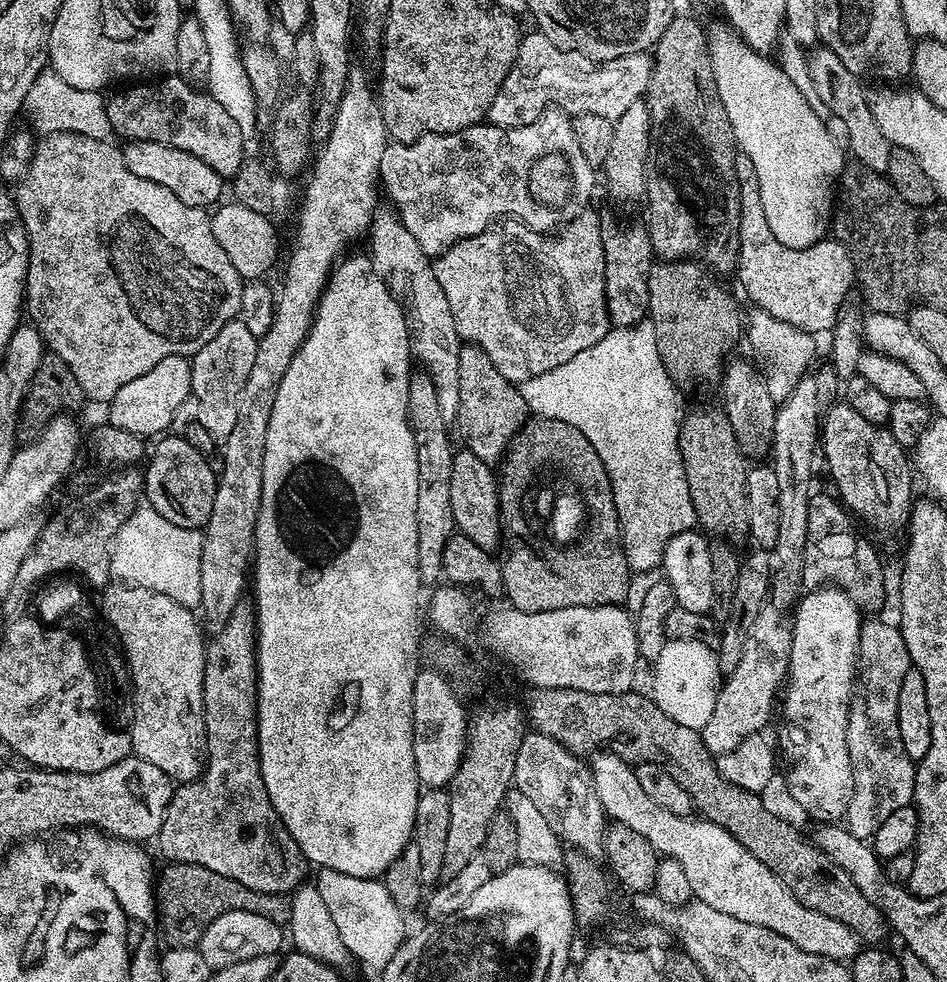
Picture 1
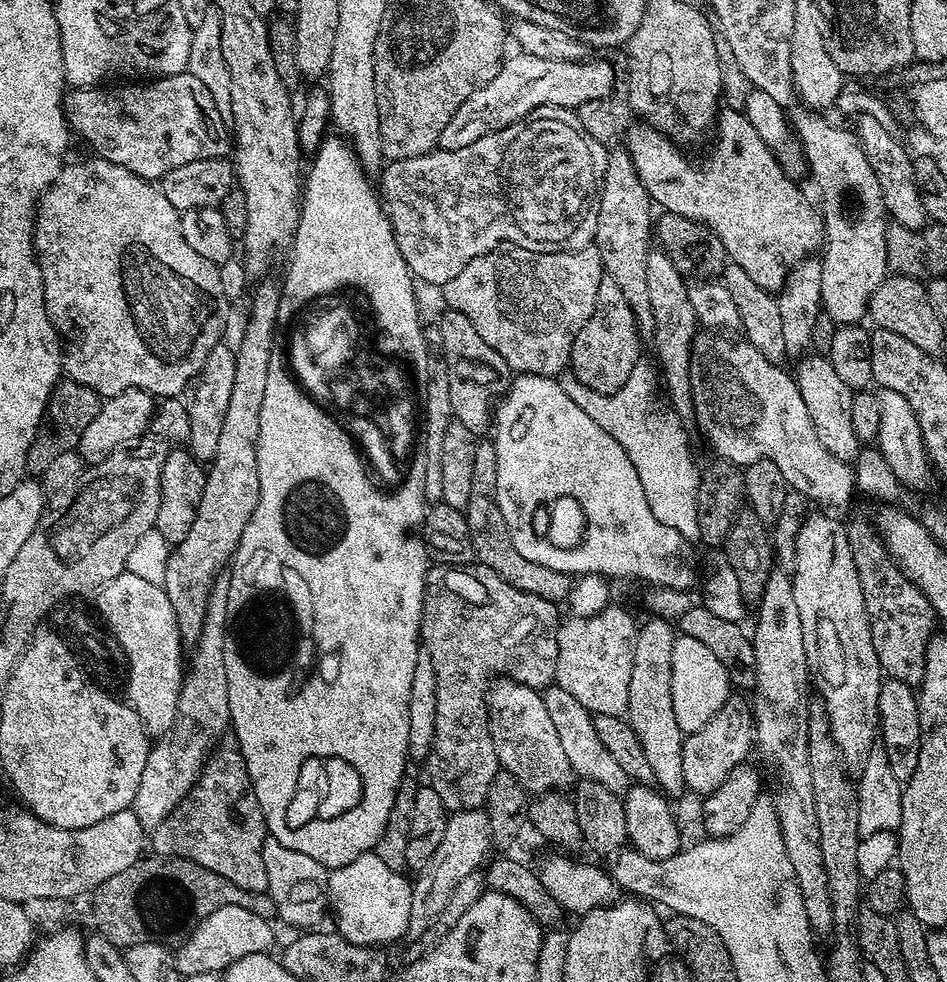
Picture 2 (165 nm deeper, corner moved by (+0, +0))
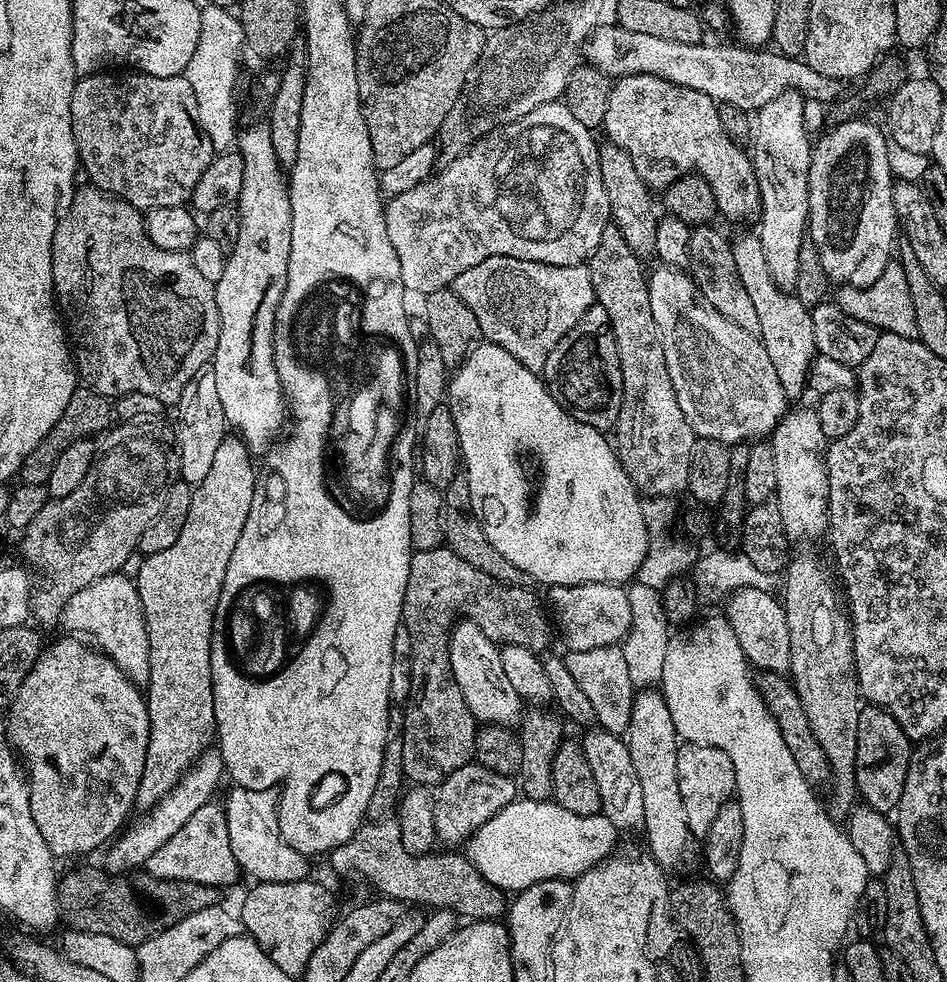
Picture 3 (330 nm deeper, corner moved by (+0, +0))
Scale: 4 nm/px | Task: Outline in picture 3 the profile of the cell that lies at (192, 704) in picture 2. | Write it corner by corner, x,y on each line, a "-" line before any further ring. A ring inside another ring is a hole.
209,747
208,751
203,752
197,758
195,764
184,773
183,778
153,808
147,809
141,815
144,816
141,820
134,821
135,819
133,819
127,825
126,831
123,834
117,835
111,841
110,847
103,853
103,855
105,854
104,864
102,863
103,871
109,874
127,874
143,869
147,860
169,838
174,838
174,834
178,834
178,830
182,830
183,824
199,808
213,803
215,796
212,795
215,794
216,787
220,784
220,779
225,779
225,776
224,759
222,758
219,747

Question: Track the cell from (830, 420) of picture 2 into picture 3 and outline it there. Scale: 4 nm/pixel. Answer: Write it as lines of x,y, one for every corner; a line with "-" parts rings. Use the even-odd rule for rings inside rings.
755,231
744,232
737,240
731,241
732,253
734,254
734,266
738,266
738,278
742,278
742,286
746,286
746,294
754,305
758,314
758,326
760,327
760,345
770,354
770,363
774,365
774,371
778,373
778,382
782,382
782,390
788,397
796,398
808,388
808,374
812,371
812,361
818,353
814,342
814,322
811,311
798,302
798,298
791,291
785,290
774,282
769,267
766,266
766,257
762,255
762,242

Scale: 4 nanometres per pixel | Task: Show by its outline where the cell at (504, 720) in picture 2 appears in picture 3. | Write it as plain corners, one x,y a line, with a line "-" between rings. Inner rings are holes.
460,618
453,623
452,631
448,633
448,653
454,682
458,682
458,690
462,690
471,716
484,726
497,724
512,728
519,725
526,708
525,701
520,699
518,690
510,686
506,674
502,674
502,658
496,641
486,638
475,620

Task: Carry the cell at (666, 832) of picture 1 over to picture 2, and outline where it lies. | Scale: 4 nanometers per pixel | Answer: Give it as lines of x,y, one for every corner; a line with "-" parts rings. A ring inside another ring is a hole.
549,686
543,689
544,705
550,713
550,718
554,721
554,731
558,734
559,741
562,742
562,750
566,753
566,758
570,762
573,773
577,777
594,782
602,782
606,790
623,794
628,791
630,781
626,770
618,766
618,761
610,755
610,750
602,746
602,738
594,730
592,722
593,713
578,702
578,698
572,697
567,690
562,690
559,686

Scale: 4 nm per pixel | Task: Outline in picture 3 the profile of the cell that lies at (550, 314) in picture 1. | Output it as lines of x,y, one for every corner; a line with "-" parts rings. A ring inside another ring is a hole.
509,256
486,258
486,262
462,270
450,287
478,318
481,337
502,346
506,354
514,354
522,366
537,374
543,373
550,350
574,330
574,322
596,298
587,263
550,266

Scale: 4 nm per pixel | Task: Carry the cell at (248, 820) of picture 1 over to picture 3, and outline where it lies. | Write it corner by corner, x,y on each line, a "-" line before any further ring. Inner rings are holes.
213,802
199,808
183,824
182,830
178,830
178,834
174,834
174,838
169,838
147,860
143,871
159,880
198,882
221,890
227,889
227,884
234,883
236,879
241,879
242,870
238,866
238,858
234,858
234,850
230,846
230,830
226,830
223,803

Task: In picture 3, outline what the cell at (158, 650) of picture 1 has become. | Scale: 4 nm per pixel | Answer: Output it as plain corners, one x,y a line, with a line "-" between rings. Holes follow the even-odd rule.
121,572
100,578
70,598
64,607
61,623
69,633
94,638
99,651
110,657
133,684
147,685
150,674
150,638
146,634
146,618
138,598
135,579

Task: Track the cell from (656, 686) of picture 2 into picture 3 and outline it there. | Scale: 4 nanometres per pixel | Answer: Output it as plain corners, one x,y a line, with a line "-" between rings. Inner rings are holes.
641,689
633,695
626,743
642,787
642,832
646,834
649,855
667,873
689,875
701,863
702,846
683,813
682,796
678,792
677,750
680,744
669,707
659,689

